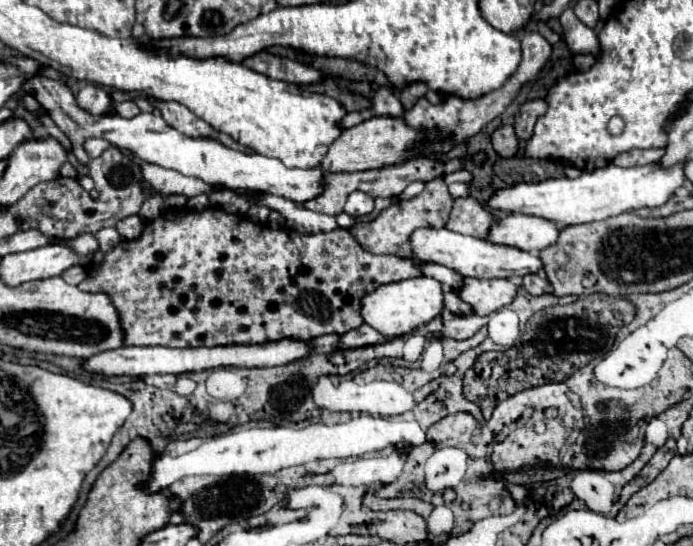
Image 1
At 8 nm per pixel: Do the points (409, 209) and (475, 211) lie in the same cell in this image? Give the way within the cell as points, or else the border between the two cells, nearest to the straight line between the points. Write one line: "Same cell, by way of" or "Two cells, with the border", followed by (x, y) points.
Two cells, with the border (446, 227), (447, 220), (449, 219), (451, 210), (454, 206), (454, 199)

